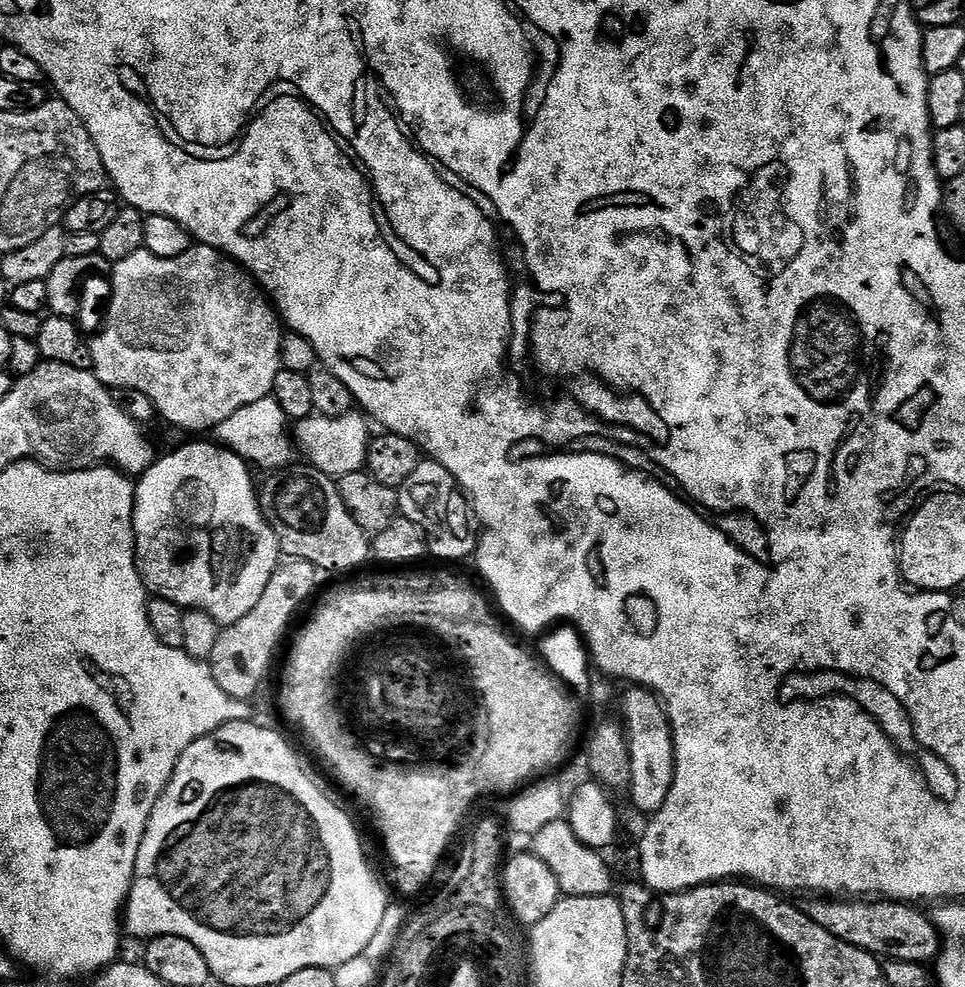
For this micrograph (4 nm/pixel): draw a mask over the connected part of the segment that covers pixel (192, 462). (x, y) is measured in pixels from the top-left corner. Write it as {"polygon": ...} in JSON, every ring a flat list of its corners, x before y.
{"polygon":[[194,442,176,449,174,452,166,455,162,459,159,457,156,461,153,461,152,466,144,472,144,475,139,477,139,480,136,484,135,510,132,511,132,529,134,530,134,538,136,539,136,562,140,565,140,577,144,579,144,586,148,589,149,593,151,593,153,597,174,602,178,607,185,610,190,608,202,610,206,614,210,614,210,618,218,626,227,626,233,624,234,622,238,622,238,618,246,618,246,614,250,614,250,610,254,610,254,605,258,603,258,598,262,598,262,594,266,591,266,586,270,582,270,578,274,574,274,570,280,567,282,563,282,553,280,551,280,543,278,542,278,538,274,534,274,530,266,522,264,511,260,508,258,490,255,482,254,484,252,482,252,476,249,471,251,471,251,469,249,468,247,461,241,459,241,457,237,455,236,452,233,452,233,450,229,447,220,445,216,442,213,442,213,444,210,442]]}

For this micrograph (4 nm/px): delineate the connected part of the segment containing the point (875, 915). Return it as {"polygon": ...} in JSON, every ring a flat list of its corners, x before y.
{"polygon":[[812,898,806,904,808,917,818,926,830,930,834,938,850,942,874,957,931,965,940,953,940,935,931,919,908,902,883,898]]}

